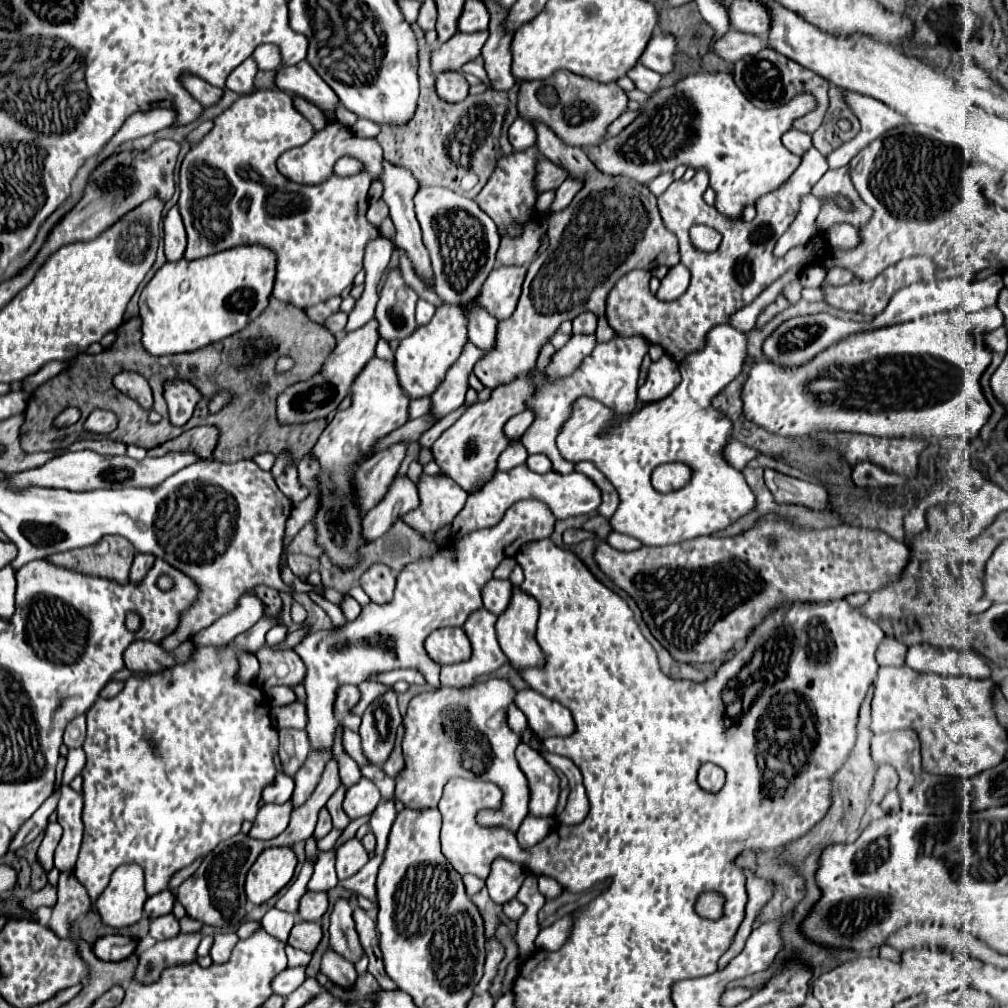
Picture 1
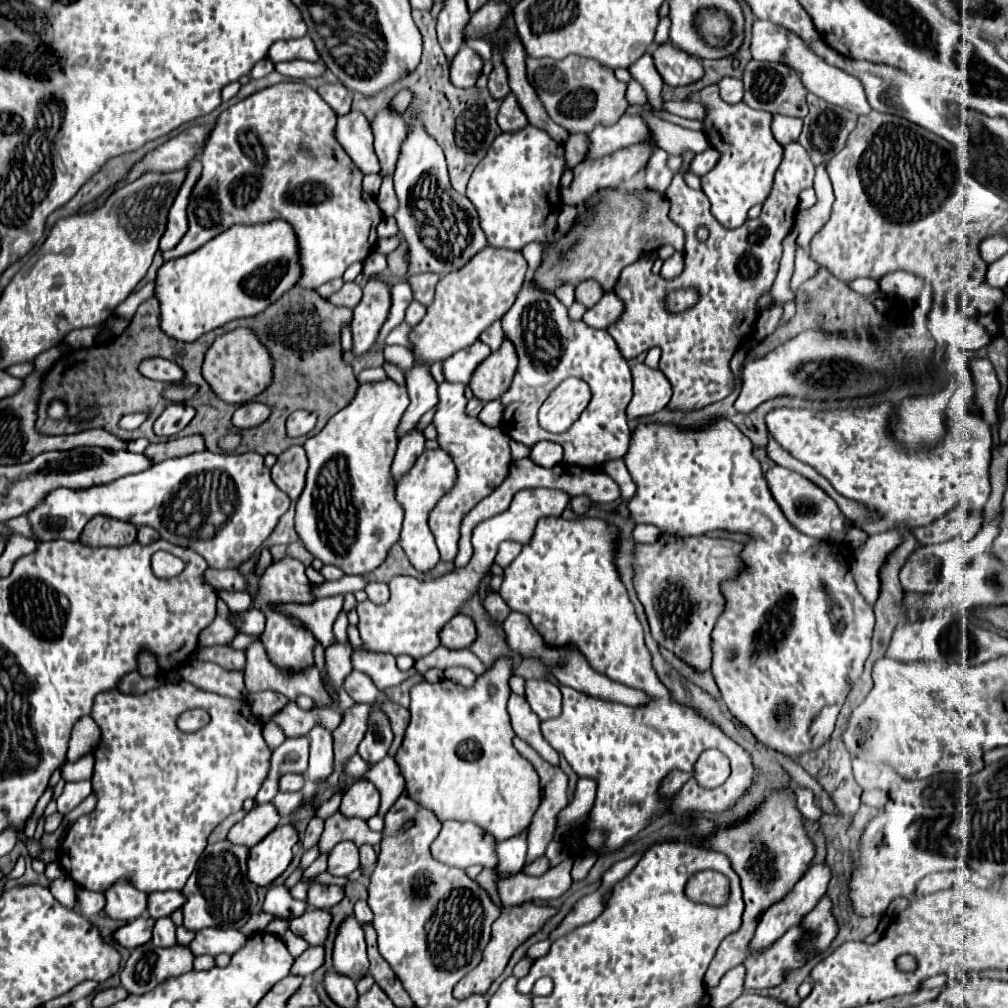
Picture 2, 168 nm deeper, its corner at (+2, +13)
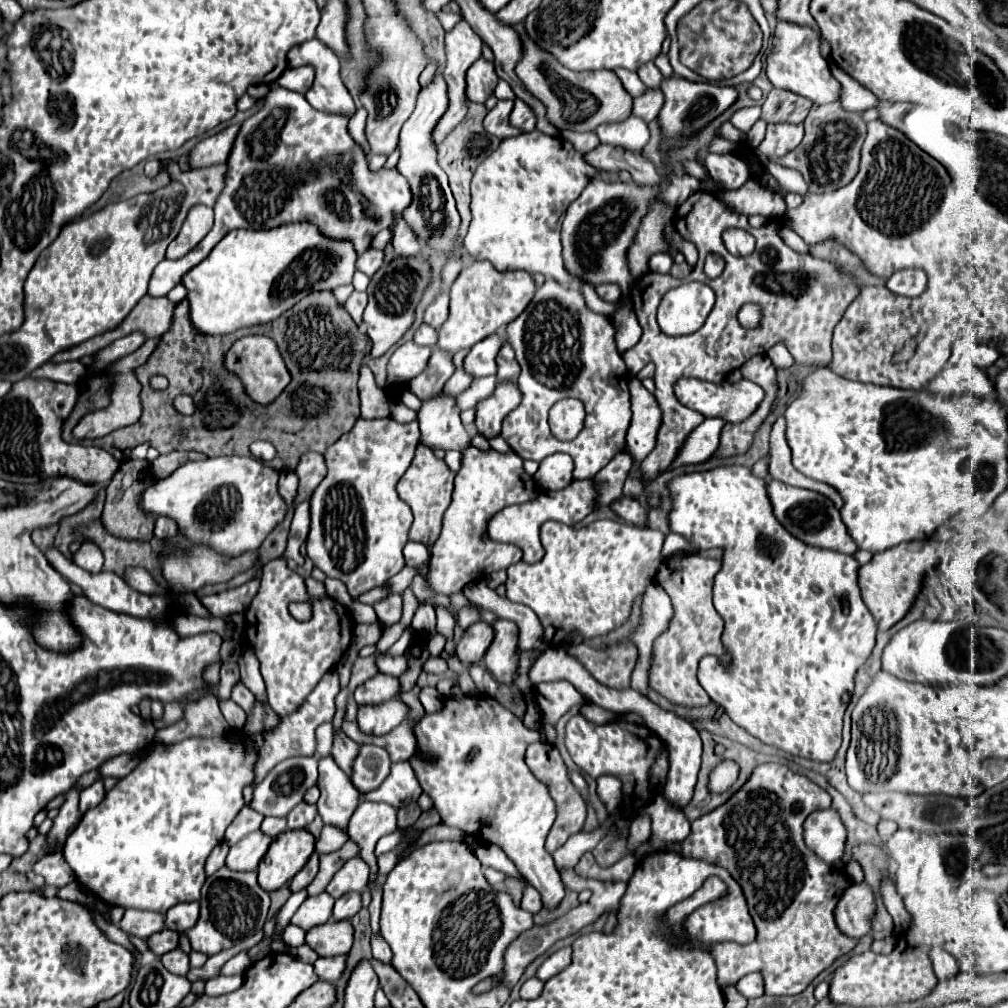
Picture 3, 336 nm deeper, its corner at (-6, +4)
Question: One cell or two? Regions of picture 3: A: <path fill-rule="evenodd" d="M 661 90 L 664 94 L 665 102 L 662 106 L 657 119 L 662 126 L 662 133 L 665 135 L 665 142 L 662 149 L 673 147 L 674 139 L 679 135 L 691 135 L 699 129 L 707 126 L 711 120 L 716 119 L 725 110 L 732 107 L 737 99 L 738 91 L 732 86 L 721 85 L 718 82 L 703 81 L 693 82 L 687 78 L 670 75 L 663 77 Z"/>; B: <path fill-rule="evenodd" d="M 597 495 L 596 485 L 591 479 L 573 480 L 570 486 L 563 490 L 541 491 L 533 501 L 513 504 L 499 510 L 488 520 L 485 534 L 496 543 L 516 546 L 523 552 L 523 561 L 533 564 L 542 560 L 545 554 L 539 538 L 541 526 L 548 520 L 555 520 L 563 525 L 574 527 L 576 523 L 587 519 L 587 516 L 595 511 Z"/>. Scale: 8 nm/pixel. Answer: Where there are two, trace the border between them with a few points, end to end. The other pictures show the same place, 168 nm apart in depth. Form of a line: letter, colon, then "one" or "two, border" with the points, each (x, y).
A: one
B: one

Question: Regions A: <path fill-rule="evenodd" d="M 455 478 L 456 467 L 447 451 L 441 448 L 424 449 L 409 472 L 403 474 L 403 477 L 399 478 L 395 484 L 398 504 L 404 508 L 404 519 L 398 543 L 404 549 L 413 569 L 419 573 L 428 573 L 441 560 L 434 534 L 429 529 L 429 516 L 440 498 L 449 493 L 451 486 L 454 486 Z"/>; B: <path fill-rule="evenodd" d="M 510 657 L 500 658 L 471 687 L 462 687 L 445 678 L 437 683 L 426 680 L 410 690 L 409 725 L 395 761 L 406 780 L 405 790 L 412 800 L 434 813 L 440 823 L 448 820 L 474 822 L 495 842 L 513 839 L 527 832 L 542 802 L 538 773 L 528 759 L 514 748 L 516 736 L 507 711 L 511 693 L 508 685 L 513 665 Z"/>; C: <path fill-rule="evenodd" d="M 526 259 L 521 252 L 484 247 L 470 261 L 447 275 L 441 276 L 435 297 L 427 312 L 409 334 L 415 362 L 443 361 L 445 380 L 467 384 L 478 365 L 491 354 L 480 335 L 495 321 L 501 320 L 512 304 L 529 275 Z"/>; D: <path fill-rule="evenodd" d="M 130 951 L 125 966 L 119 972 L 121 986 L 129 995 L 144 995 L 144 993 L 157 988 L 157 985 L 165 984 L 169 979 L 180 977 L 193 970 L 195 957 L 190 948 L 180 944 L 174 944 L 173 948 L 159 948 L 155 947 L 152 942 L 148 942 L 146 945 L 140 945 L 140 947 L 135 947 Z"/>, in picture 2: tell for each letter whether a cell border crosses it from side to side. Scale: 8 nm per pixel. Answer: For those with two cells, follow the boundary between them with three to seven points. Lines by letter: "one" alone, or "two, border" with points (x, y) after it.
A: one
B: one
C: two, border (478, 340), (460, 348), (443, 362)
D: one

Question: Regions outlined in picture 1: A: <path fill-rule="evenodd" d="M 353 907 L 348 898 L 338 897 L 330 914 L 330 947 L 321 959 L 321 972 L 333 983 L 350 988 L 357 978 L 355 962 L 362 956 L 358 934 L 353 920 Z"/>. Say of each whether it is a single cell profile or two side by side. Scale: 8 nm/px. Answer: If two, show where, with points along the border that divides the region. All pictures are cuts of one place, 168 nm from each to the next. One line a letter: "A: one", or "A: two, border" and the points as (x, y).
A: two, border (330, 947), (342, 954), (354, 963)

